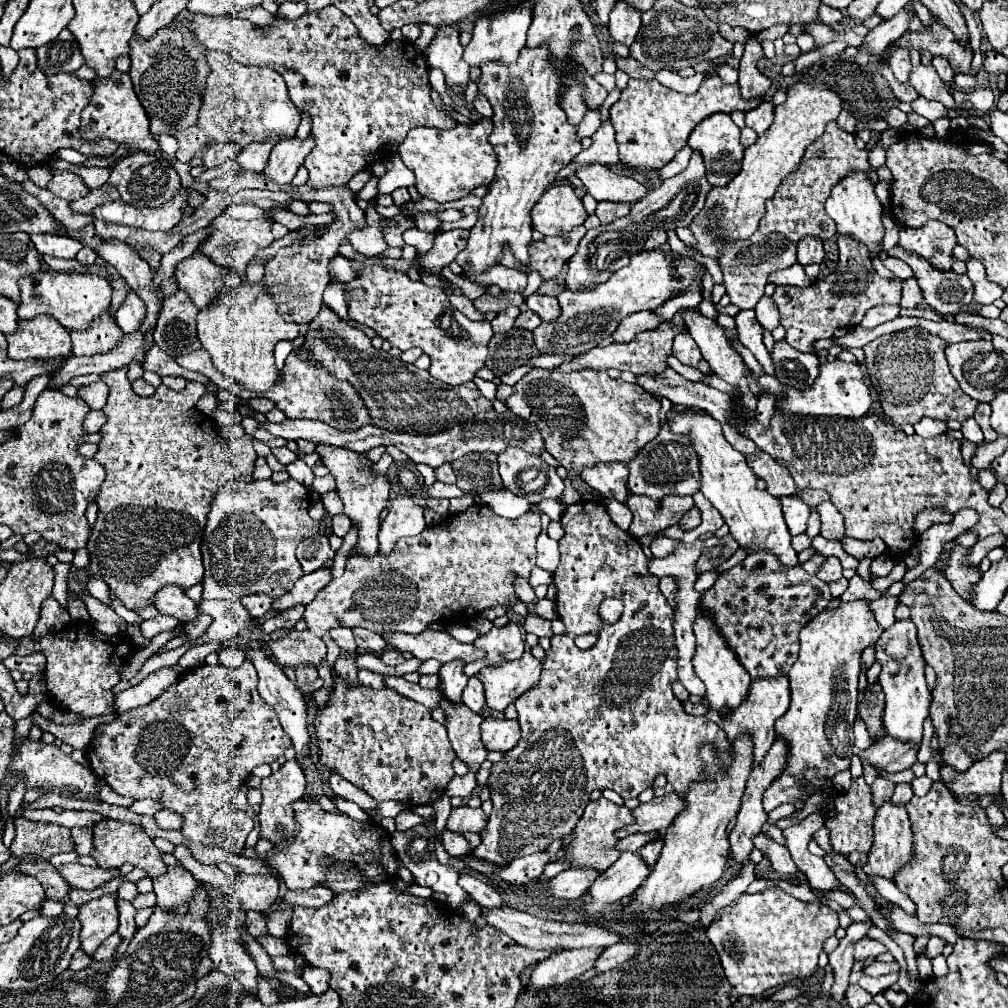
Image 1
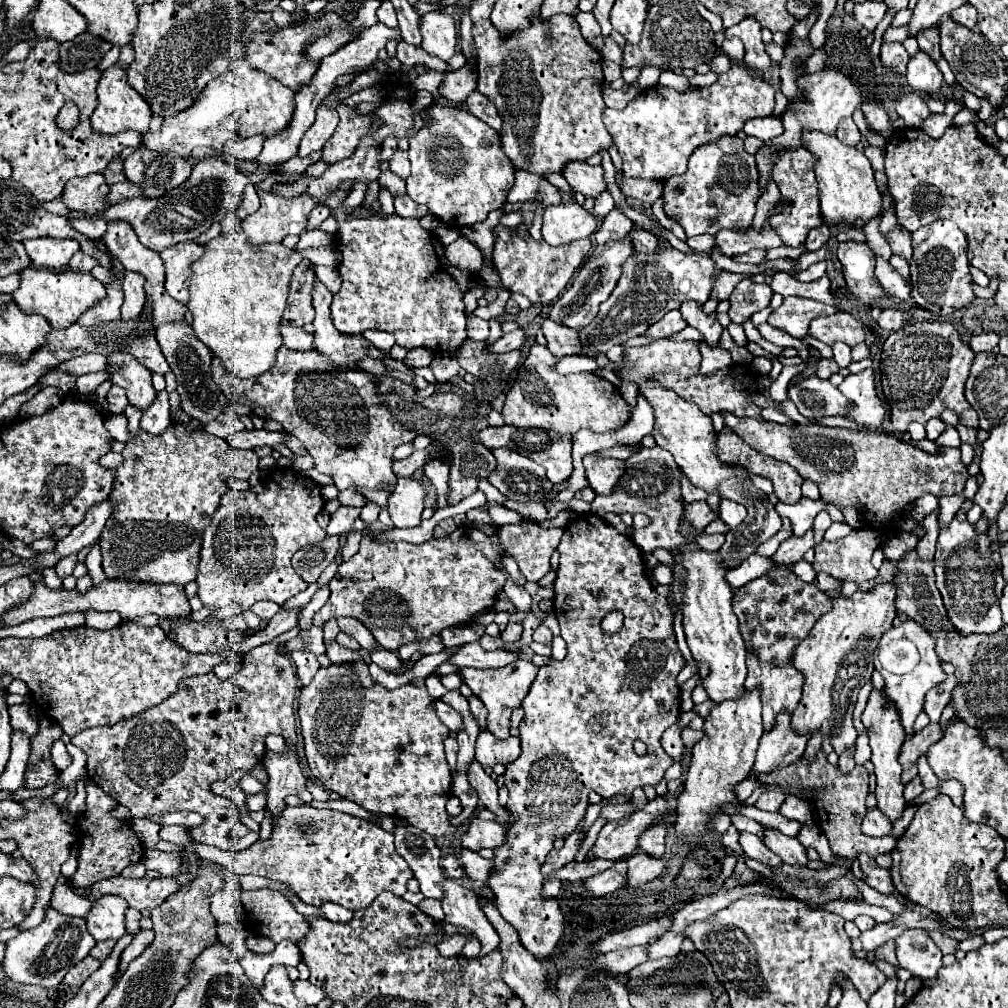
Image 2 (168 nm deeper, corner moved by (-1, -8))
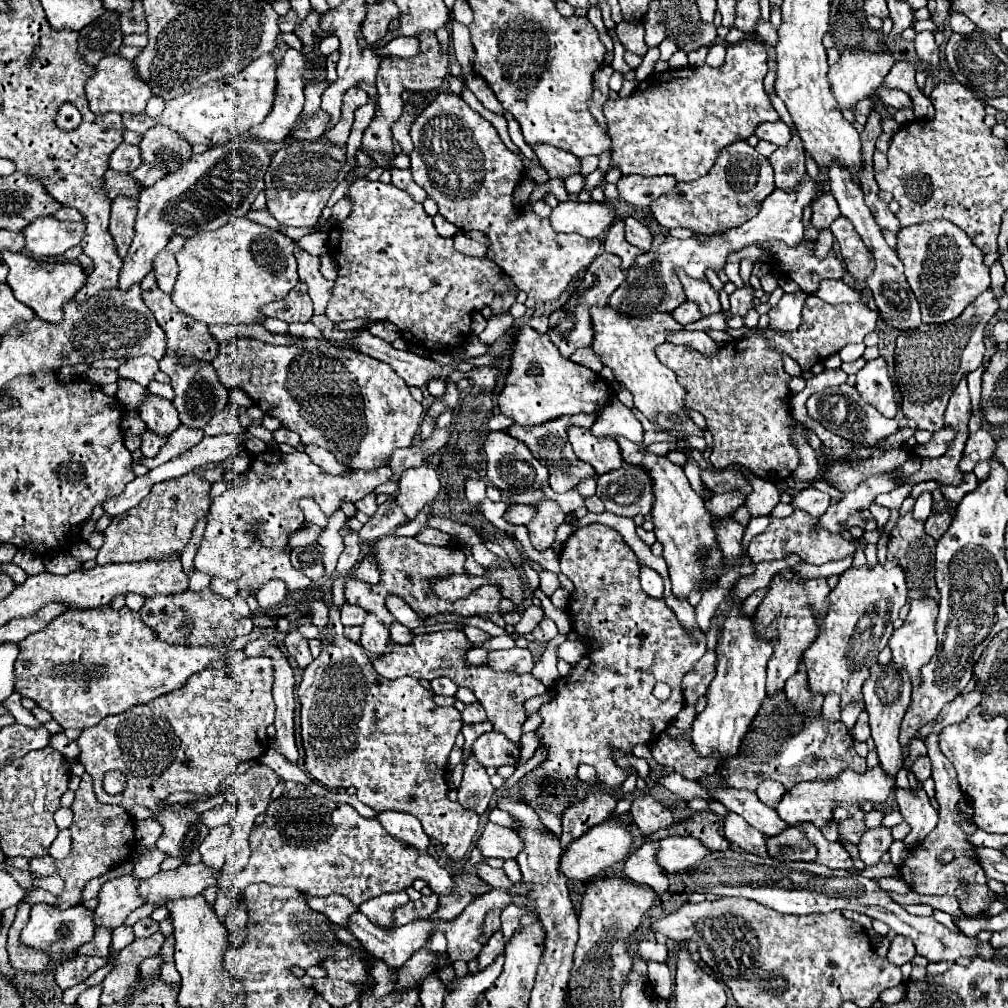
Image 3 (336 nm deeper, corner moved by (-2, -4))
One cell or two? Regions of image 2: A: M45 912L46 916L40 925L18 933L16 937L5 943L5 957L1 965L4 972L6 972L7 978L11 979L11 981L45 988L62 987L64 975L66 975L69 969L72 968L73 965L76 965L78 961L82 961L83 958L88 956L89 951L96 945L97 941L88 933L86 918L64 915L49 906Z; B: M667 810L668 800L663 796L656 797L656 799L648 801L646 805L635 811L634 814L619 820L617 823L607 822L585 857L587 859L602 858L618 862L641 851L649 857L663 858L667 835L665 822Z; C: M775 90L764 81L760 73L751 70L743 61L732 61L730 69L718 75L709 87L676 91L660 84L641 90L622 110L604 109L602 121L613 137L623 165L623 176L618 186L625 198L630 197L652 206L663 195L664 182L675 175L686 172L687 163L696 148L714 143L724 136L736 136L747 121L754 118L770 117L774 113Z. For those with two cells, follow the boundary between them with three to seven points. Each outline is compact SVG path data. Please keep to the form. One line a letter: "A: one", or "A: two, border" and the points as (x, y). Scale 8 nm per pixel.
A: one
B: two, border (664, 820), (657, 820), (638, 836), (638, 848), (640, 850)
C: two, border (623, 176), (657, 179), (663, 182)

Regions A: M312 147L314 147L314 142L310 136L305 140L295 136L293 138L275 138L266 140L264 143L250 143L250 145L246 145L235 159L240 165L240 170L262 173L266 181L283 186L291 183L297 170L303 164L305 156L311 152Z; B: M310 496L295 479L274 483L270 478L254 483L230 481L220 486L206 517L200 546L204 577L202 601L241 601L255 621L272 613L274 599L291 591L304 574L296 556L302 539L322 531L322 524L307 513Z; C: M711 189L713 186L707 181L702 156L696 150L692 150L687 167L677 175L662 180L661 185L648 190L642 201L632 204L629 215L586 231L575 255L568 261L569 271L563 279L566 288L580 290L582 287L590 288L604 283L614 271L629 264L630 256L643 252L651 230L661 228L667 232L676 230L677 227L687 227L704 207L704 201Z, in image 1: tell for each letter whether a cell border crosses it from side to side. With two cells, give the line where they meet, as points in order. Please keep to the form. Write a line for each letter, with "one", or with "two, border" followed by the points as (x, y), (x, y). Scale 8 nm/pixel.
A: two, border (279, 139), (272, 145), (262, 172)
B: two, border (273, 599), (266, 594), (255, 593), (245, 595), (241, 600)
C: one

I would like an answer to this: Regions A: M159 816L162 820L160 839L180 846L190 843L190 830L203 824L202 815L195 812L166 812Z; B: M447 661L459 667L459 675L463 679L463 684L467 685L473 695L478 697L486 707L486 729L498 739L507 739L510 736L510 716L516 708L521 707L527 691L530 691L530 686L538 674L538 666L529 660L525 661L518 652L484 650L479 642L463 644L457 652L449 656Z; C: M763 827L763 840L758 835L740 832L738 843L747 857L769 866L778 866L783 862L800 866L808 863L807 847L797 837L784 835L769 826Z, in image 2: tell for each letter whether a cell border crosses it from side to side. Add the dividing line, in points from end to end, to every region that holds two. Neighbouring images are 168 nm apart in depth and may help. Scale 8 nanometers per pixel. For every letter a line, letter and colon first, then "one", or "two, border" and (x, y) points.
A: two, border (162, 826), (164, 824), (177, 824), (189, 831)
B: two, border (520, 659), (494, 669), (464, 667), (460, 670)
C: two, border (763, 840), (762, 842), (783, 861)

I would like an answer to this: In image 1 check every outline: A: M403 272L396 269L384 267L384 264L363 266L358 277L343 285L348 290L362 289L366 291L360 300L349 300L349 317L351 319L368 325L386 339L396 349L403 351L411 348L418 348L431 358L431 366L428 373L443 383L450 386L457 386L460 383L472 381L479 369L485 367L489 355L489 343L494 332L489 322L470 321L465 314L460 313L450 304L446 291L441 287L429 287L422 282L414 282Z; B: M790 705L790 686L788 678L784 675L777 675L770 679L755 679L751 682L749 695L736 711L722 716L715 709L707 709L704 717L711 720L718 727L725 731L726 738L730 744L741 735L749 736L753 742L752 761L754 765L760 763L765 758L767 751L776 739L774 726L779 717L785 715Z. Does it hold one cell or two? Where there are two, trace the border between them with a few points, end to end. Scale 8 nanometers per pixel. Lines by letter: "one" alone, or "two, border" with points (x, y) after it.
A: one
B: one

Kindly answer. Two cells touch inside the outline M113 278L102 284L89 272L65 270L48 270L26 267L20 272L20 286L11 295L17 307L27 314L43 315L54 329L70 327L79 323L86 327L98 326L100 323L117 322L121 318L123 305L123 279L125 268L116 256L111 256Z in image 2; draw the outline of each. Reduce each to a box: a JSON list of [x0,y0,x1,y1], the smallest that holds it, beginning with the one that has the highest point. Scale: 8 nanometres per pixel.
[[78,256,125,327],[11,267,106,329]]

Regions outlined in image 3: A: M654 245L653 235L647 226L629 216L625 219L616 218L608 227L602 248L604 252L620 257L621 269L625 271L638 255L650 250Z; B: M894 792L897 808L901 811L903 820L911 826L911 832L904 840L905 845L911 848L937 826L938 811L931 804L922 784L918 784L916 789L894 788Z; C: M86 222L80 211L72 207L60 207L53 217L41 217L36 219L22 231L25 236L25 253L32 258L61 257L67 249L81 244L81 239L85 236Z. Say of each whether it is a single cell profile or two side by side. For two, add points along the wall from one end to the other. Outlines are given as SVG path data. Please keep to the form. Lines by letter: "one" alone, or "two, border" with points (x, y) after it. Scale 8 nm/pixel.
A: two, border (624, 219), (626, 240), (644, 251)
B: one
C: two, border (54, 215), (58, 220), (83, 220)

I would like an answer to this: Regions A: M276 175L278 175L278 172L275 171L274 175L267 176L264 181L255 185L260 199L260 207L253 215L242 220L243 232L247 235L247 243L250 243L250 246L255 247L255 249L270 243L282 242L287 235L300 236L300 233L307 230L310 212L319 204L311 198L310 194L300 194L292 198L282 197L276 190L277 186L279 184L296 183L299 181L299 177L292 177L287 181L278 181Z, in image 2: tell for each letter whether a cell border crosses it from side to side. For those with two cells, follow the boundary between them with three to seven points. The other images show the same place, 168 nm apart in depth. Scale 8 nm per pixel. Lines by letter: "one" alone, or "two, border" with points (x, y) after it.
A: one

